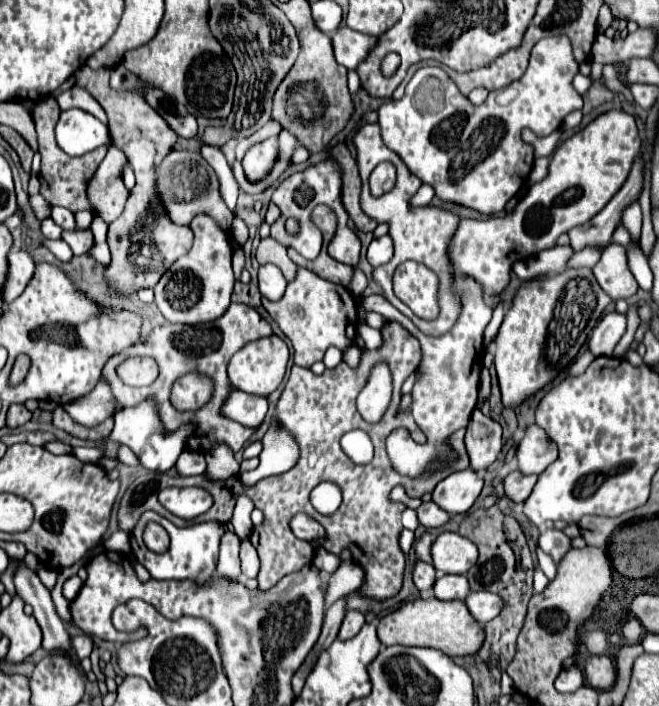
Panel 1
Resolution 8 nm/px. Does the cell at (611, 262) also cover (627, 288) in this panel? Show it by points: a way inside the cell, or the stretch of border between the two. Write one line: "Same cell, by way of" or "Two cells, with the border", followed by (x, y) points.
Same cell, by way of (618, 277)

